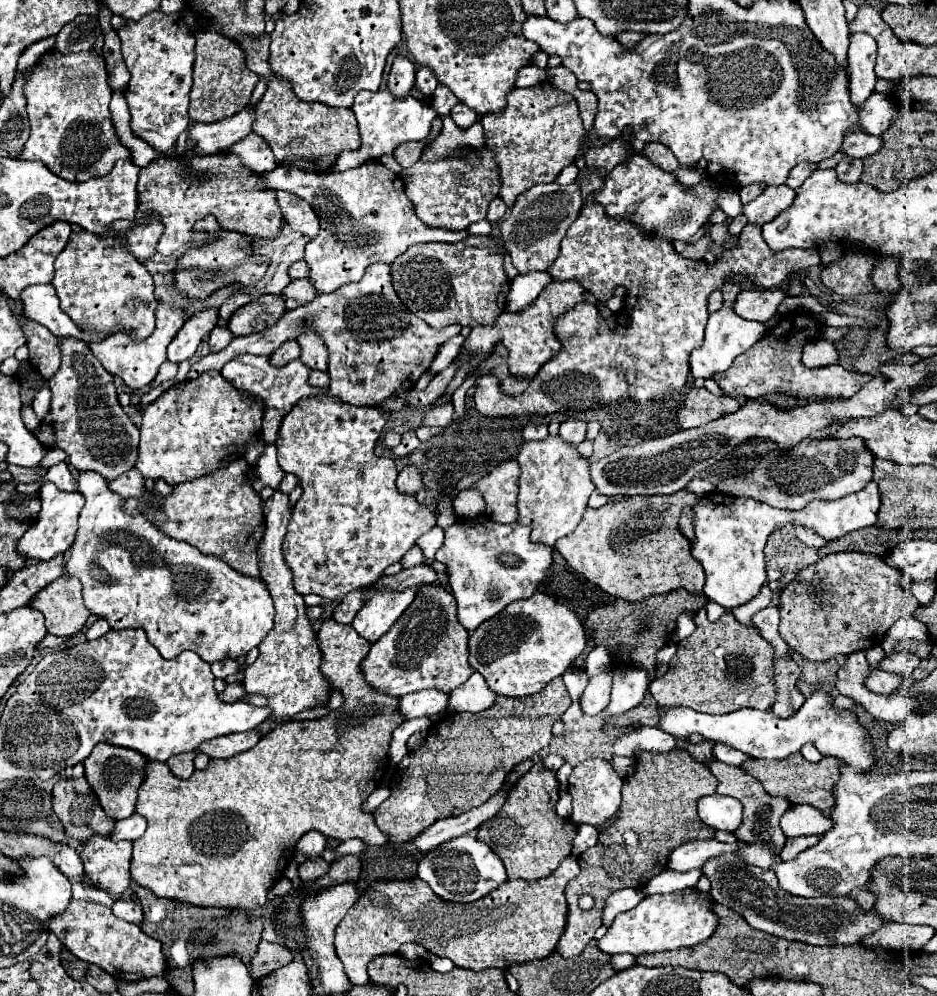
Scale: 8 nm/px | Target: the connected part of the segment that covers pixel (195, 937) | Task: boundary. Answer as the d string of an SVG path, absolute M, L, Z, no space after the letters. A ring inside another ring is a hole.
M131 886L143 906L145 920L141 924L143 932L151 938L157 938L163 942L165 954L169 954L169 946L177 938L187 940L187 948L191 954L191 962L197 960L209 960L209 958L219 958L219 956L229 956L235 954L243 960L243 964L249 968L251 958L257 952L257 946L261 942L261 932L263 932L263 922L247 922L243 912L237 910L219 910L219 908L199 908L187 902L175 902L175 900L165 900L157 898L151 890L145 890L143 886Z

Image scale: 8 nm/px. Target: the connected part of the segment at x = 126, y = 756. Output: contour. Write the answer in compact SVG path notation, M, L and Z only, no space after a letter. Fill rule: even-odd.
M101 742L93 748L91 756L83 762L83 766L85 766L85 778L93 788L93 792L97 794L107 816L111 816L113 820L123 820L135 812L137 792L145 782L145 768L147 768L147 758L143 754Z

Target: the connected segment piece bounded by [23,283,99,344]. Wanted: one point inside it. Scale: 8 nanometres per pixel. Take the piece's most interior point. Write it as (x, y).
(42, 305)

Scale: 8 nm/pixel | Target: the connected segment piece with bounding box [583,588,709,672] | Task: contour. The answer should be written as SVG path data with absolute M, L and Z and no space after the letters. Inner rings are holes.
M679 588L669 594L655 594L655 596L643 598L639 602L617 600L611 606L595 608L585 618L583 626L587 630L587 636L593 636L593 640L597 644L605 644L609 648L611 658L613 658L613 666L625 666L621 654L627 650L629 652L629 658L627 658L629 666L641 666L651 672L651 668L655 666L655 652L665 646L665 642L667 642L665 636L669 636L675 630L677 616L681 612L695 614L697 610L705 608L707 602L709 602L709 598L705 594L691 594L683 588ZM635 628L637 628L637 638L635 638Z

